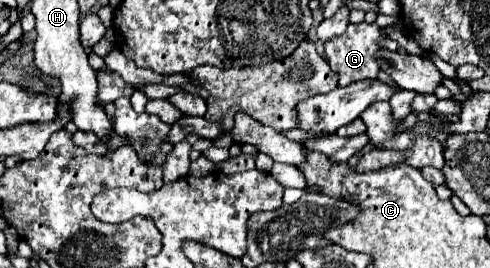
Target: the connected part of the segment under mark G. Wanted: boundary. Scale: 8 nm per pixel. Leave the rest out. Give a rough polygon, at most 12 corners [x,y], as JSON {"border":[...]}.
{"border":[[348,24],[324,44],[338,86],[378,78],[378,24]]}

